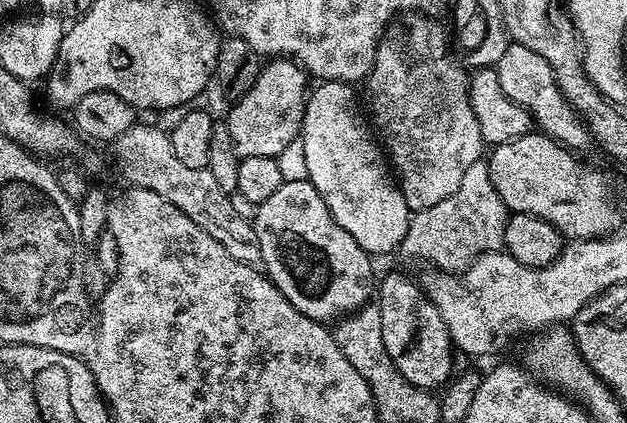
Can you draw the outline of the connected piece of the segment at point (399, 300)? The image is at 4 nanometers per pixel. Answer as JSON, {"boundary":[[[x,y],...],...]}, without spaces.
{"boundary":[[[389,273],[382,280],[378,280],[375,291],[376,303],[381,309],[381,336],[385,348],[393,359],[401,375],[418,388],[425,390],[436,390],[435,387],[444,386],[452,376],[453,353],[455,354],[450,333],[443,317],[439,314],[438,308],[431,303],[430,299],[420,287],[420,284],[412,281],[403,273]]]}

